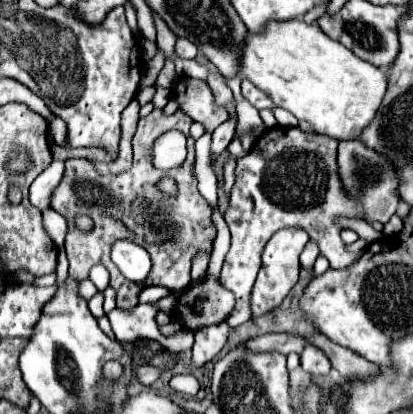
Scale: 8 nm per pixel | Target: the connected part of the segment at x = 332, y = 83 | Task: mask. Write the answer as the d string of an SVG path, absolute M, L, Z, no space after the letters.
M303 20L269 22L263 34L247 34L245 50L241 52L241 78L251 80L261 88L277 106L289 110L297 120L309 122L315 134L325 134L337 140L357 140L361 130L373 122L385 90L387 72L357 58L349 48L337 40L325 36L317 24L305 24Z

